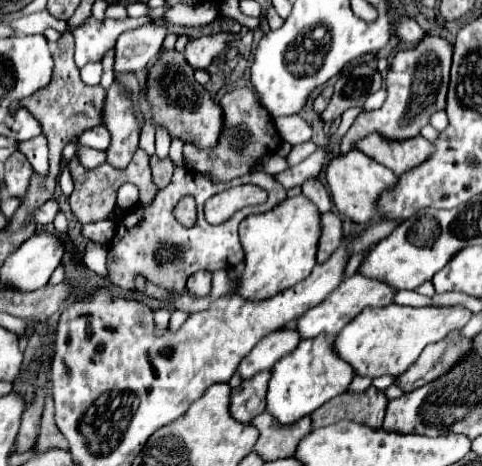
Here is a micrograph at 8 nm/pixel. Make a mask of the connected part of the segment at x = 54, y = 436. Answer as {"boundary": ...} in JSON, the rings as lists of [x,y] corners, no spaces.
{"boundary":[[[50,396],[46,398],[46,408],[42,414],[42,424],[40,424],[40,432],[38,432],[38,444],[34,450],[40,448],[50,448],[50,446],[58,446],[58,448],[68,448],[66,446],[66,438],[62,436],[62,432],[56,428],[54,424],[54,402],[50,400]]]}

